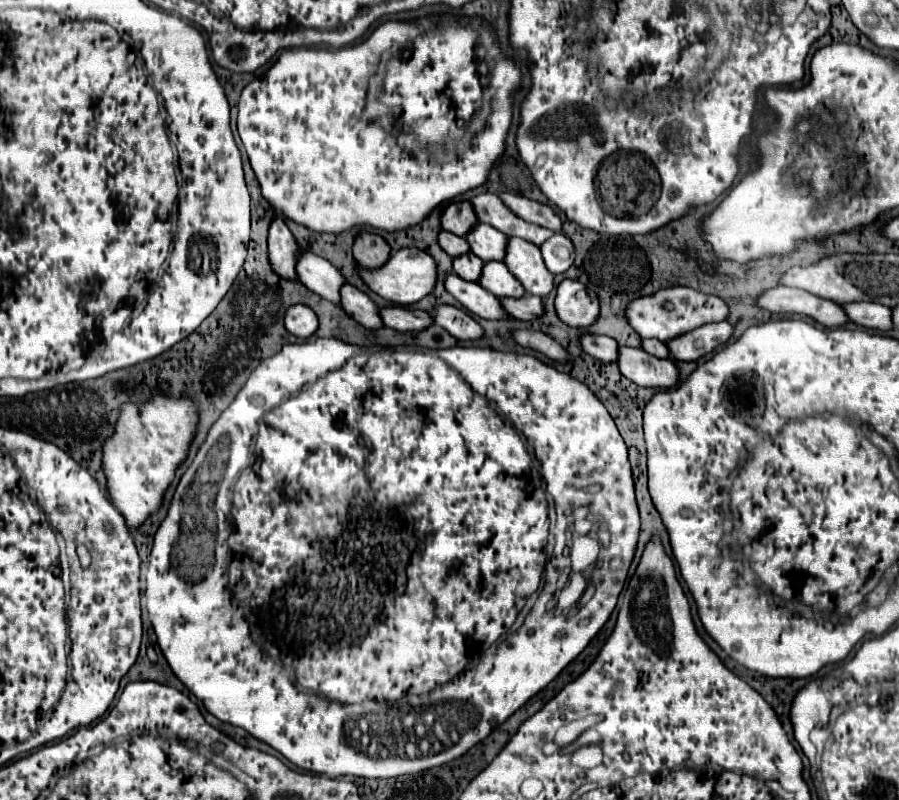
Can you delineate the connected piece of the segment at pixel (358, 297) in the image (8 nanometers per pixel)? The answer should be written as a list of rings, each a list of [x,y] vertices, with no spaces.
[[[345,282],[341,286],[341,308],[355,320],[361,322],[361,326],[369,326],[369,328],[377,328],[383,326],[381,318],[377,318],[377,306],[371,302],[371,298],[367,294],[363,294],[361,290],[357,290],[353,284]]]

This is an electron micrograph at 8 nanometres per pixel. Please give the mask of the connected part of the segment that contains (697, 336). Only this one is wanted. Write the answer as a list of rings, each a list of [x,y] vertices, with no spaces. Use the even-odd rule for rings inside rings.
[[[721,320],[721,322],[701,326],[697,330],[685,332],[677,338],[671,338],[665,342],[665,346],[669,348],[671,358],[689,362],[689,360],[697,360],[697,358],[709,354],[719,344],[725,344],[727,338],[731,336],[731,332],[733,332],[733,328],[729,326],[729,322]]]

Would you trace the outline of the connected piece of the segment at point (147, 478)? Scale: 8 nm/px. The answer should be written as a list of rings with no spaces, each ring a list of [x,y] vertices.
[[[155,394],[149,404],[125,404],[117,432],[105,440],[103,446],[103,472],[107,476],[109,500],[125,516],[127,526],[133,530],[145,522],[161,504],[163,492],[171,484],[177,466],[187,458],[189,442],[197,426],[197,406],[191,398],[179,400]]]

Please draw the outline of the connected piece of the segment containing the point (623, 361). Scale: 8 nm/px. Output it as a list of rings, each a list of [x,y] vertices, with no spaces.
[[[619,348],[615,364],[621,374],[637,386],[669,388],[677,382],[677,366],[673,360],[653,358],[641,348]]]

